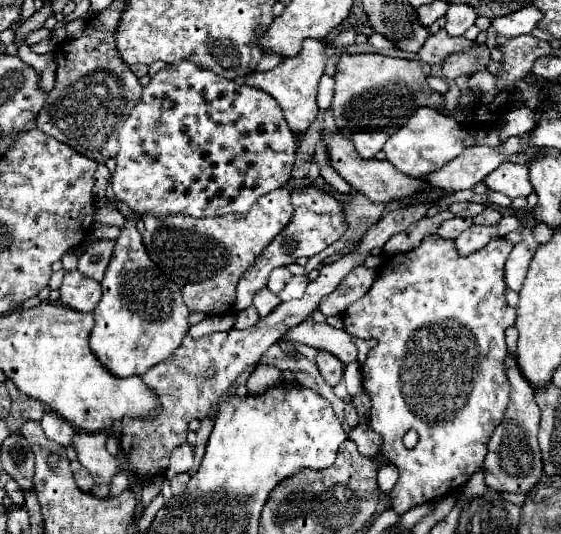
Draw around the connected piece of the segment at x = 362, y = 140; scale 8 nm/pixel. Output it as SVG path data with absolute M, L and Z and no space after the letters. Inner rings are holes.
M353 133L351 139L355 143L357 153L363 159L373 159L375 153L383 149L383 145L389 139L389 135L387 133Z

